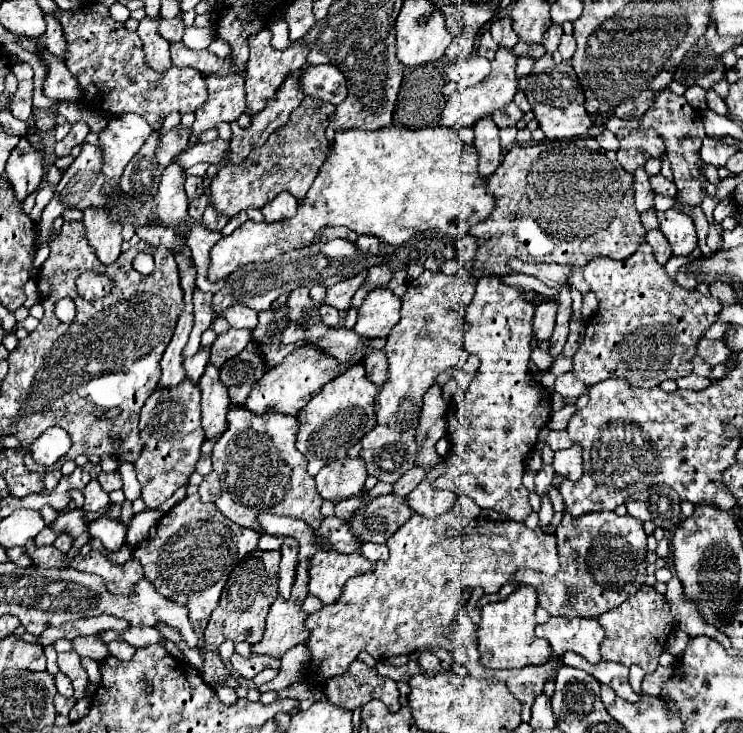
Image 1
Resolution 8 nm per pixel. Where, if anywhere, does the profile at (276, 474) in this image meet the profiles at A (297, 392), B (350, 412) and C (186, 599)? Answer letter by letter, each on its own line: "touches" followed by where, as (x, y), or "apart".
A: touches (267, 414)
B: touches (300, 451)
C: touches (233, 521)

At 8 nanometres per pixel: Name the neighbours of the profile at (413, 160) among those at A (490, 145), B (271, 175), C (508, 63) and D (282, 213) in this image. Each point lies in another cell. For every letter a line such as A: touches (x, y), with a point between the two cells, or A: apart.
A: touches (478, 162)
B: touches (316, 176)
C: touches (446, 126)
D: touches (284, 219)

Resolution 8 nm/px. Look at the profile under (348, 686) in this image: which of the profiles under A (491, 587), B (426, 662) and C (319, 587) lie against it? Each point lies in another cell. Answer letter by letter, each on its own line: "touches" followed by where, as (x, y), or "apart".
A: touches (339, 675)
B: apart
C: apart

